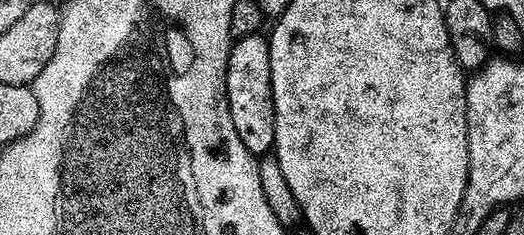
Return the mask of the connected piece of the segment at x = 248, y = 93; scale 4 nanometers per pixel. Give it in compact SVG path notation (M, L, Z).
M258 32L237 38L230 45L227 60L227 104L235 133L255 156L265 156L273 150L275 140L275 104L271 84L271 52L269 40Z

